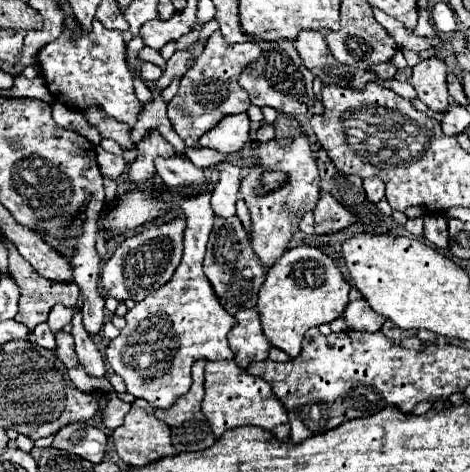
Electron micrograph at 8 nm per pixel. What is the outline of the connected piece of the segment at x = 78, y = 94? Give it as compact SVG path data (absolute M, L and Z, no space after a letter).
M66 16L62 36L46 44L46 48L38 54L46 86L58 102L74 110L100 106L114 120L134 128L138 114L142 112L142 104L134 94L134 78L126 64L126 44L122 40L122 32L108 30L98 20L94 20L92 26L92 32L84 34L78 24Z

